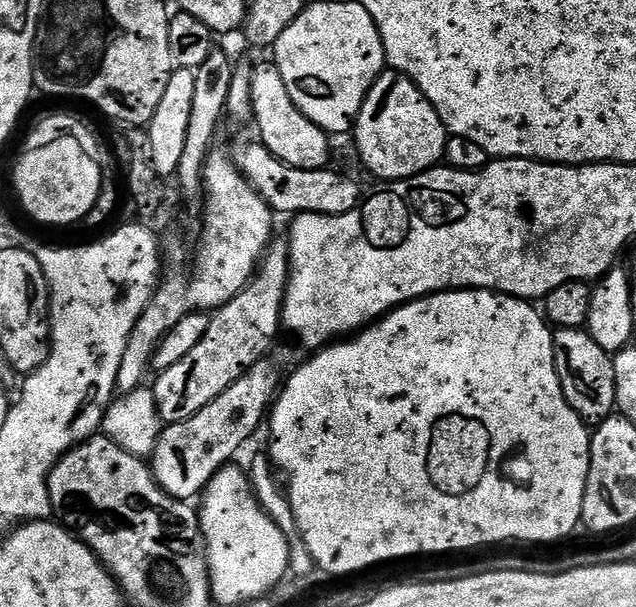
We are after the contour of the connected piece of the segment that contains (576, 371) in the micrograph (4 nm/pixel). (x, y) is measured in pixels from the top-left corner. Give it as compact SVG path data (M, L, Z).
M556 328L553 333L555 339L555 366L561 379L563 394L572 407L579 412L579 416L591 423L598 423L605 417L616 412L617 383L613 377L613 357L606 353L597 339L582 329Z

